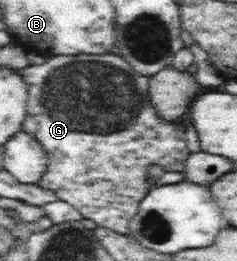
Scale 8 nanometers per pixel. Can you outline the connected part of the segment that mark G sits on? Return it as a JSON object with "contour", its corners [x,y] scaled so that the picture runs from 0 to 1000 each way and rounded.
{"contour":[[[295,215],[295,218],[219,218],[173,253],[118,253],[101,264],[68,268],[89,314],[105,326],[105,349],[118,364],[118,421],[101,448],[93,506],[131,521],[156,552],[203,594],[203,663],[169,701],[181,716],[245,732],[253,766],[278,770],[316,789],[350,835],[392,843],[418,870],[536,897],[540,847],[578,816],[578,789],[591,762],[633,728],[637,705],[624,705],[624,667],[633,644],[667,636],[684,659],[759,659],[772,621],[793,598],[793,567],[785,563],[785,475],[772,464],[747,467],[679,467],[646,444],[641,414],[620,372],[624,303],[608,291],[574,287],[549,249],[523,245],[506,222],[489,215]]]}

